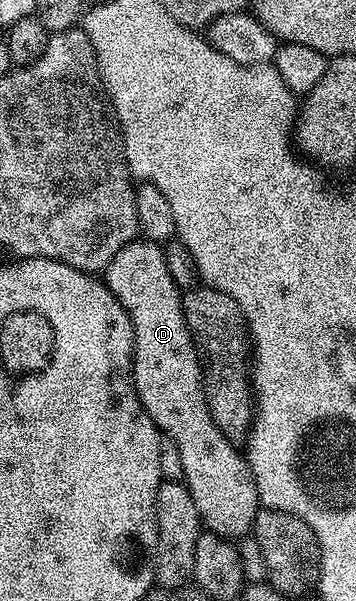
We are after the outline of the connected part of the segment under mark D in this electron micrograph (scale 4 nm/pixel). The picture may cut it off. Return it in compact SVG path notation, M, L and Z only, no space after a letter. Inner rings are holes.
M137 239L135 241L129 241L126 247L122 247L122 251L118 251L118 255L114 255L114 259L110 259L108 268L103 270L102 280L113 295L118 299L118 303L122 303L122 307L130 315L132 320L132 326L134 327L134 351L132 352L132 381L136 384L136 395L142 407L146 411L146 415L150 415L150 419L155 423L157 429L165 437L169 437L174 441L178 447L178 454L181 456L182 471L184 476L182 478L185 485L188 486L190 495L194 495L194 503L198 507L200 512L201 522L211 532L216 533L219 537L227 537L229 539L239 539L245 535L253 532L256 525L256 514L260 512L262 506L258 499L258 491L256 490L256 484L254 483L254 475L252 474L252 468L248 465L247 456L243 452L240 453L237 446L226 435L222 435L222 431L214 423L214 419L210 415L208 410L208 404L204 398L204 377L200 374L200 355L194 342L192 342L192 336L188 330L188 324L184 318L184 312L182 311L182 303L180 302L182 296L182 289L176 285L175 280L171 277L170 269L166 265L166 259L164 258L163 248L157 242L149 241L147 239Z

